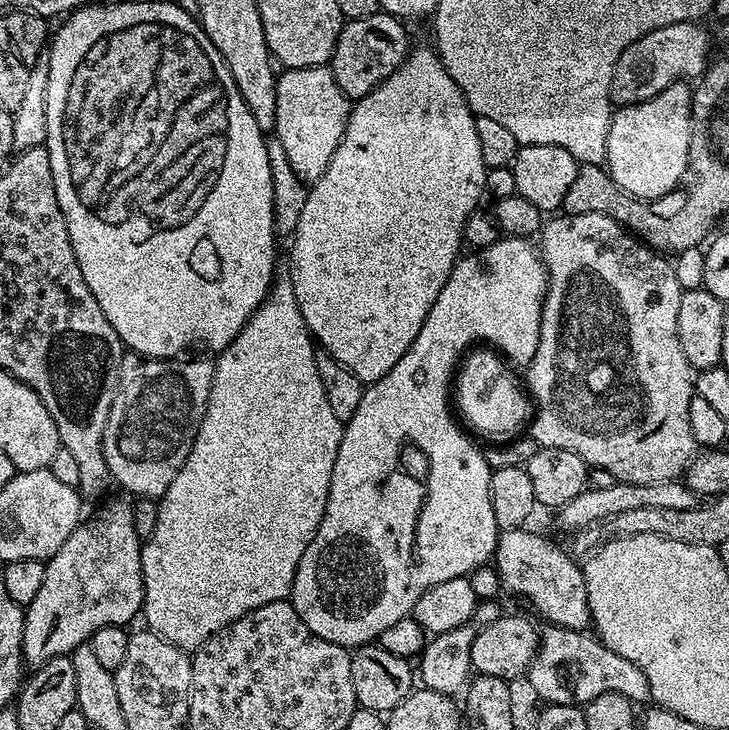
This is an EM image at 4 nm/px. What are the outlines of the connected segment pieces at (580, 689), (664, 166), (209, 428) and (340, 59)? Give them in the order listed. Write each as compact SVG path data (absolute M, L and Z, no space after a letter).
M547 625L545 629L541 631L540 645L526 673L526 680L529 680L531 688L542 698L543 703L583 706L604 693L621 693L634 704L644 701L647 703L651 699L646 674L634 662L606 647L595 635L590 636L591 633L587 631L572 631L556 625Z
M687 83L672 84L662 94L641 104L626 104L617 107L612 114L610 130L606 134L606 158L604 164L612 183L619 191L628 192L639 200L657 200L667 192L680 187L680 179L686 174L690 154L690 130L692 129L692 93Z
M287 275L275 277L268 296L254 310L254 314L242 326L242 330L219 353L214 360L212 373L212 389L206 406L206 414L202 418L202 426L198 426L198 434L186 462L178 470L174 482L159 497L158 520L155 522L153 534L141 545L143 572L143 606L142 618L151 631L163 636L171 644L187 652L206 642L220 629L230 622L244 617L250 610L270 602L285 600L291 595L292 579L296 573L296 564L302 558L306 546L314 538L318 526L322 522L322 514L326 510L326 502L330 494L330 474L334 470L334 458L338 458L338 446L342 442L344 424L334 418L334 410L330 410L330 402L326 402L326 390L322 390L322 378L318 378L316 365L317 349L311 332L302 318L302 310L298 310L298 302L294 298L294 286Z
M383 10L370 14L370 18L349 20L343 25L332 51L330 71L349 101L361 100L370 90L377 88L408 57L408 32L401 21Z

